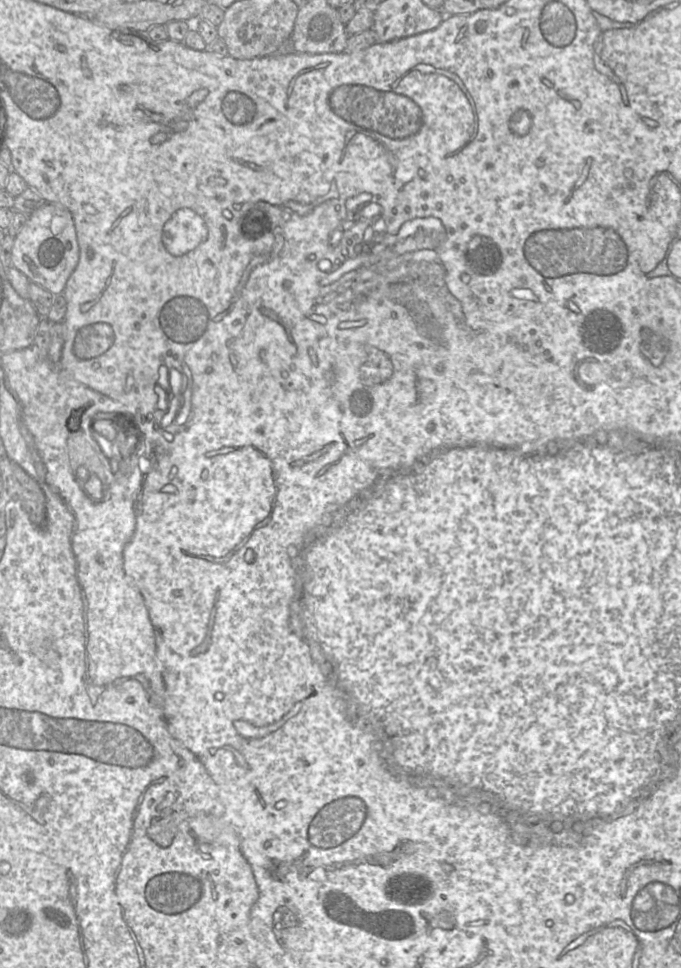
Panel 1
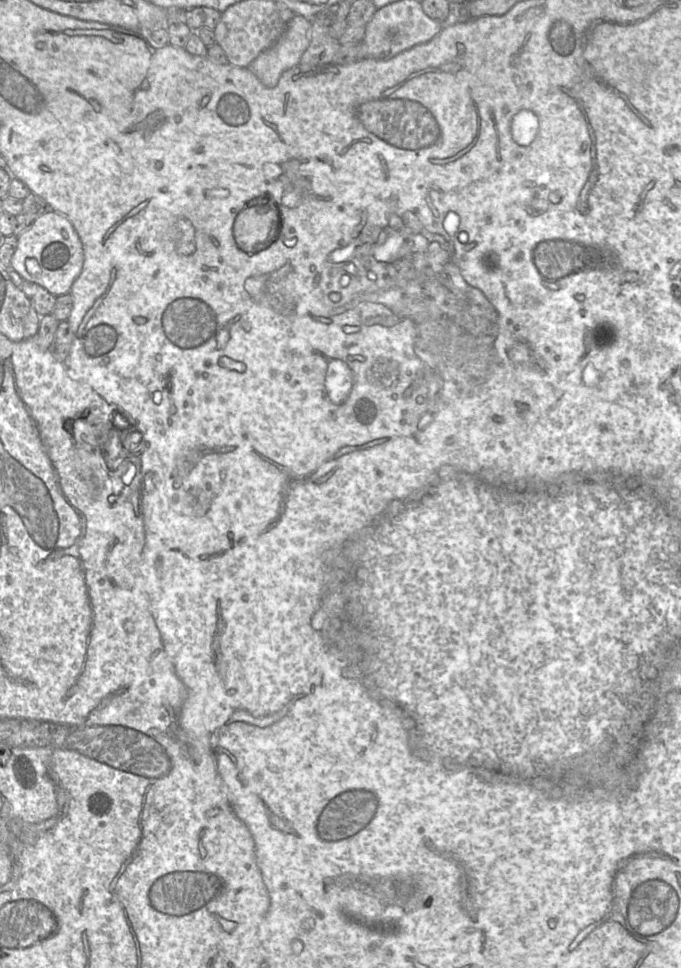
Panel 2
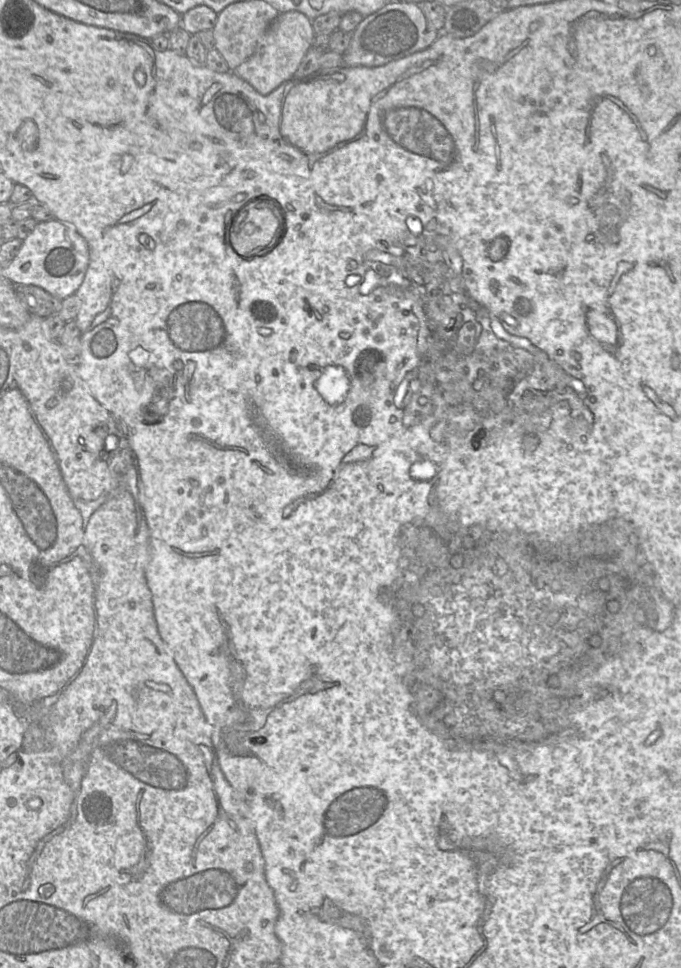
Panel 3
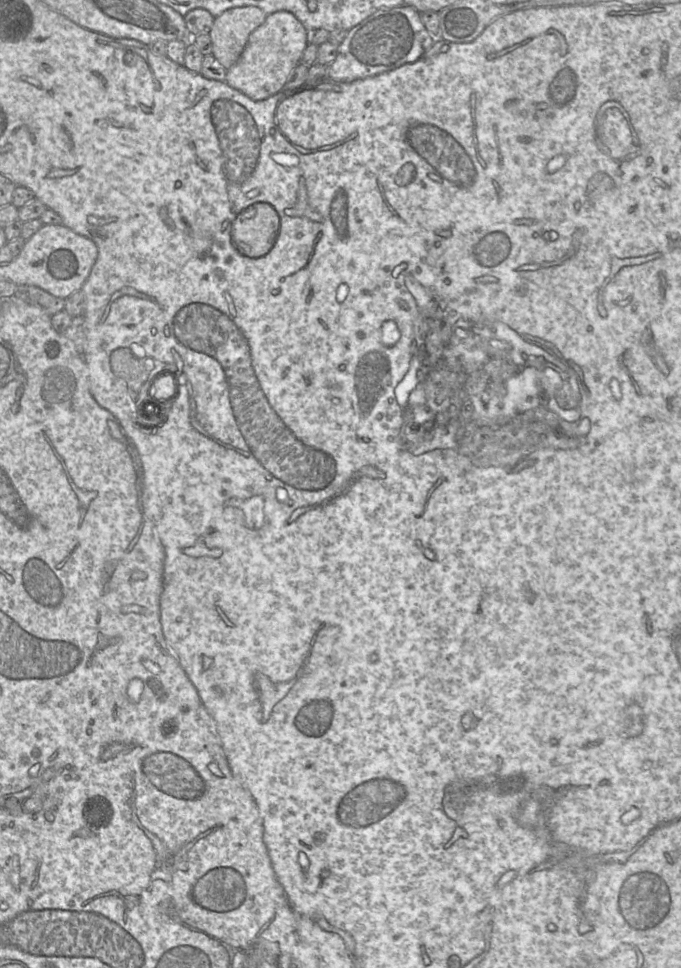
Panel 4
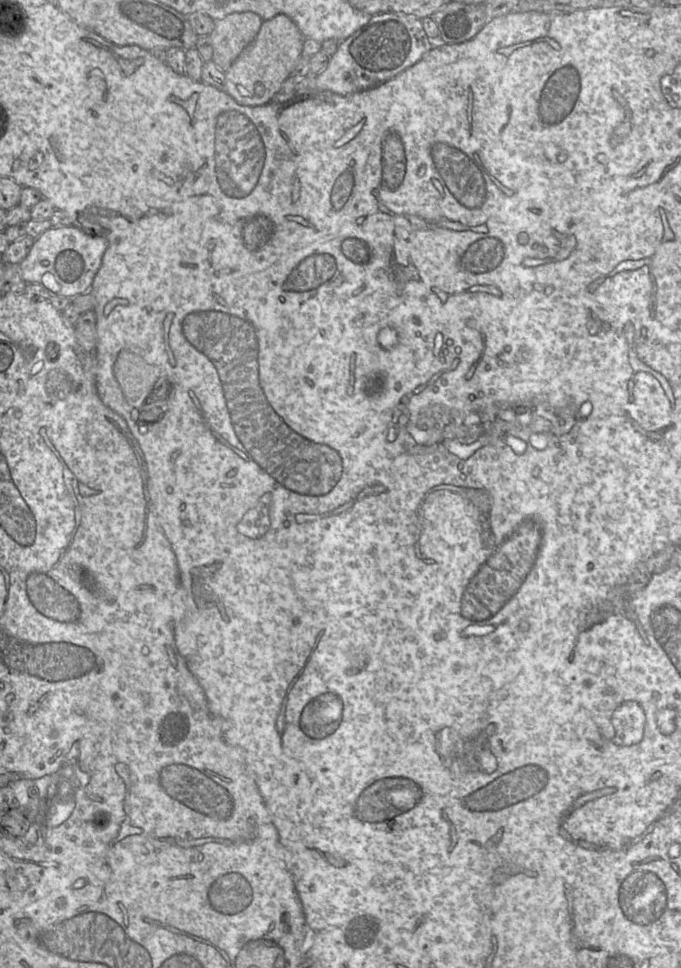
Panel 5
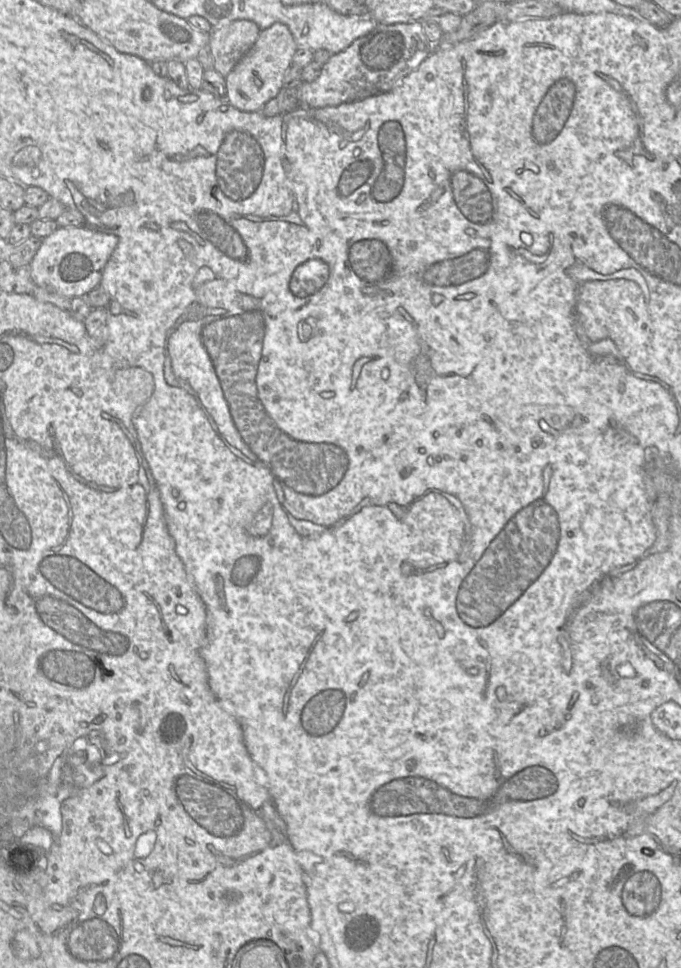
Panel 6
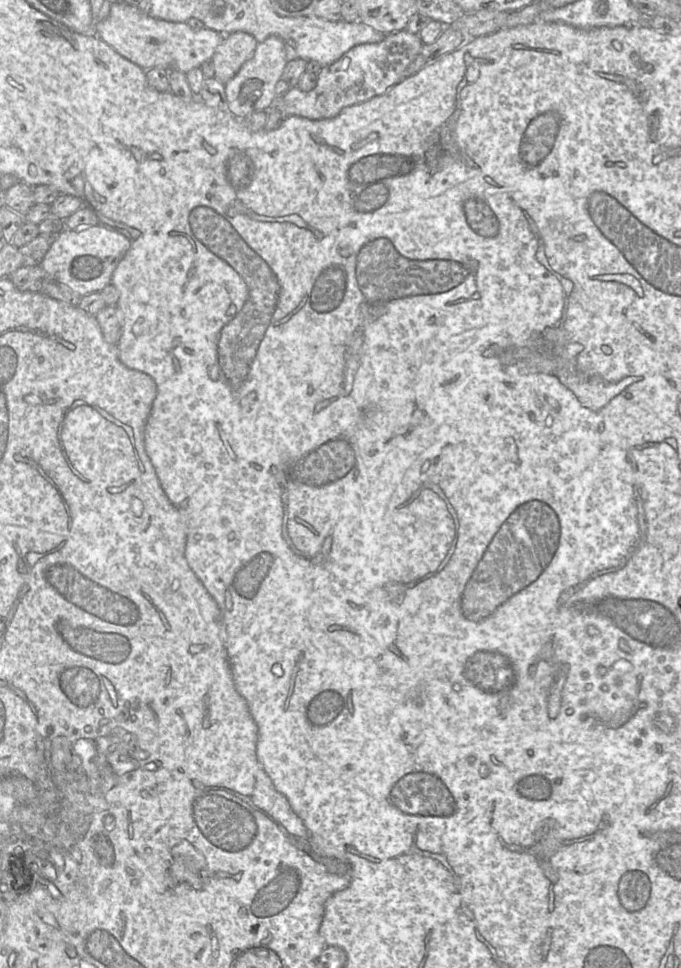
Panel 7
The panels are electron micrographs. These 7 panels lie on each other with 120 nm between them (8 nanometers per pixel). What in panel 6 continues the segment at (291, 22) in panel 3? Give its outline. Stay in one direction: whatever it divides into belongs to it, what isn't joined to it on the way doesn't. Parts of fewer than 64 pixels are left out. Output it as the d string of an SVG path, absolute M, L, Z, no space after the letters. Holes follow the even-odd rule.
M274 23L261 30L254 45L225 78L226 98L229 103L243 112L259 111L283 87L284 75L291 66L297 49L292 33L285 24Z

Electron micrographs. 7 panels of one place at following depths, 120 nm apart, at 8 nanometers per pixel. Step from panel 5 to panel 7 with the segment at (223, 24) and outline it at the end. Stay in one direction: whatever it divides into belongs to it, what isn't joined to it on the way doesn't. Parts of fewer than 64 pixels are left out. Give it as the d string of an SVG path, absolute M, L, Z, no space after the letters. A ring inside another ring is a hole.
M245 32L225 35L212 56L215 78L225 85L253 57L257 44L257 40Z

